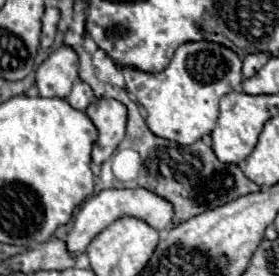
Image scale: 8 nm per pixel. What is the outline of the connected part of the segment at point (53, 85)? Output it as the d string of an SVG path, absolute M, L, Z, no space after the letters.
M67 46L51 52L35 74L37 90L43 98L67 98L77 78L77 54Z

